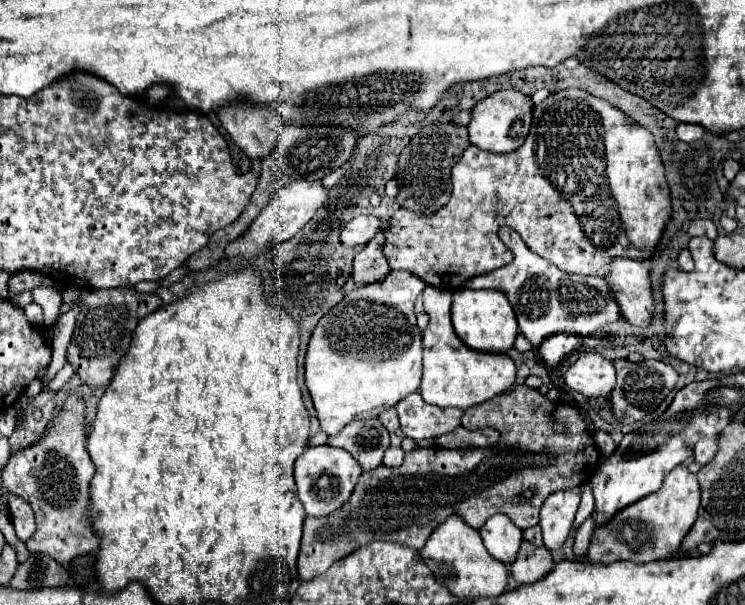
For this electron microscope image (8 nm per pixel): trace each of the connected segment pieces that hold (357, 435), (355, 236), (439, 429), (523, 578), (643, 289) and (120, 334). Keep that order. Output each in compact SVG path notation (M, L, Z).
M378 419L350 421L338 435L328 437L326 445L346 449L362 467L362 471L372 471L382 463L384 451L390 445L388 431Z
M358 215L340 231L340 243L346 247L366 245L378 231L382 231L382 223L374 215Z
M418 393L406 395L396 407L398 407L400 429L404 437L410 437L414 441L434 439L448 431L454 431L460 425L464 413L452 407L442 409L442 407L428 405Z
M522 541L522 547L518 551L518 557L510 565L512 577L520 585L536 583L538 579L546 577L550 569L554 569L554 561L552 561L550 551L546 547L534 547L528 541Z
M614 259L612 273L606 277L612 293L628 323L648 327L654 317L654 297L650 285L650 269L642 261Z
M134 287L122 289L72 289L80 291L80 315L76 319L76 331L68 347L68 363L72 363L82 379L90 387L104 387L114 377L116 367L126 355L132 333L140 319L156 311L162 301L158 295L136 293Z

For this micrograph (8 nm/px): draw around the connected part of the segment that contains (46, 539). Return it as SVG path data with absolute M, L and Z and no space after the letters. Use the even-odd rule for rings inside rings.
M68 397L62 413L56 417L56 425L44 441L14 453L2 471L4 489L20 495L34 509L36 531L30 541L26 541L28 551L46 553L62 565L70 563L78 555L96 551L98 547L98 537L92 535L86 519L88 483L94 475L94 465L86 451L84 411L86 405L80 399Z

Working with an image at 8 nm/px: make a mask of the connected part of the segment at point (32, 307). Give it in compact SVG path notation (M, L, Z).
M30 303L24 311L26 311L26 317L30 319L32 325L42 325L44 323L44 319L42 319L42 307L38 307L36 303Z

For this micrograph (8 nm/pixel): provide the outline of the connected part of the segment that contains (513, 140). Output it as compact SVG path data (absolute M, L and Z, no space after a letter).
M514 89L496 91L496 95L482 99L472 109L472 121L468 125L470 143L484 151L490 151L490 153L512 153L514 149L518 149L524 143L524 139L530 131L530 121L532 121L530 97L526 97Z

